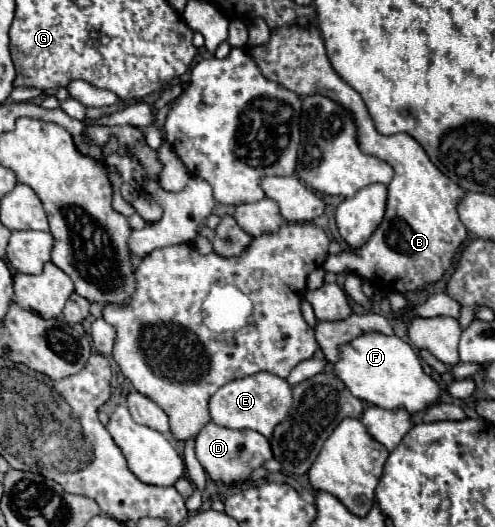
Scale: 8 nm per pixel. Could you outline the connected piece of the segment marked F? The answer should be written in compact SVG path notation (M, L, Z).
M363 332L351 342L341 344L333 372L355 398L379 408L407 408L415 414L437 402L441 394L439 384L423 372L417 350L399 336L385 336L381 332Z

